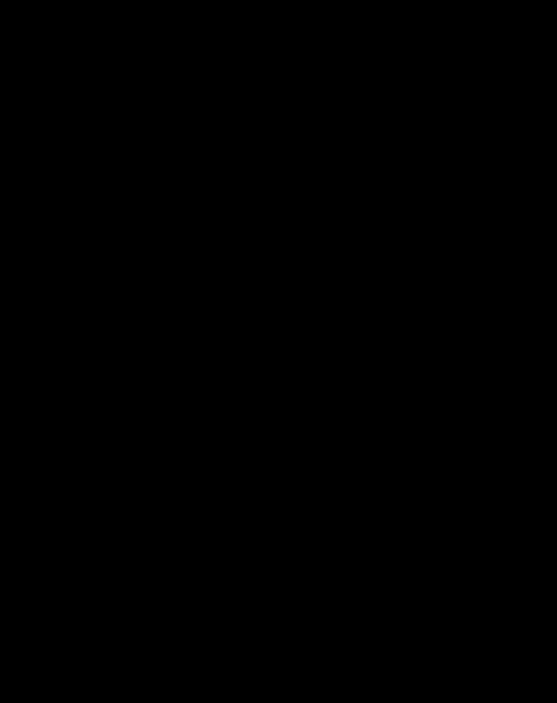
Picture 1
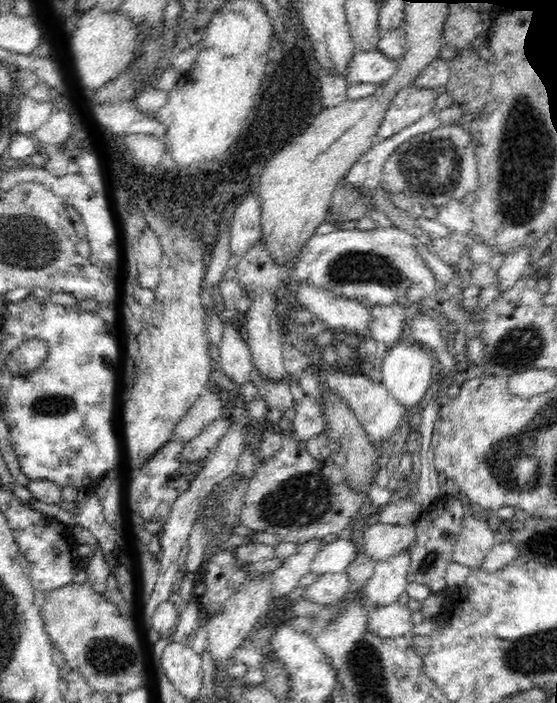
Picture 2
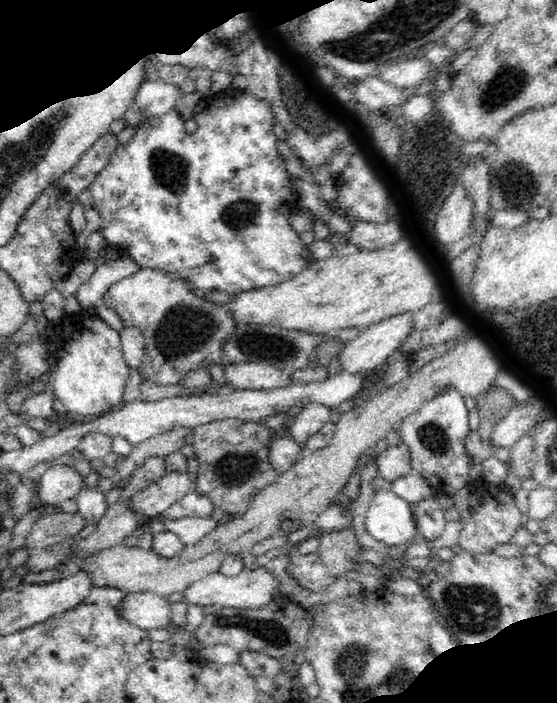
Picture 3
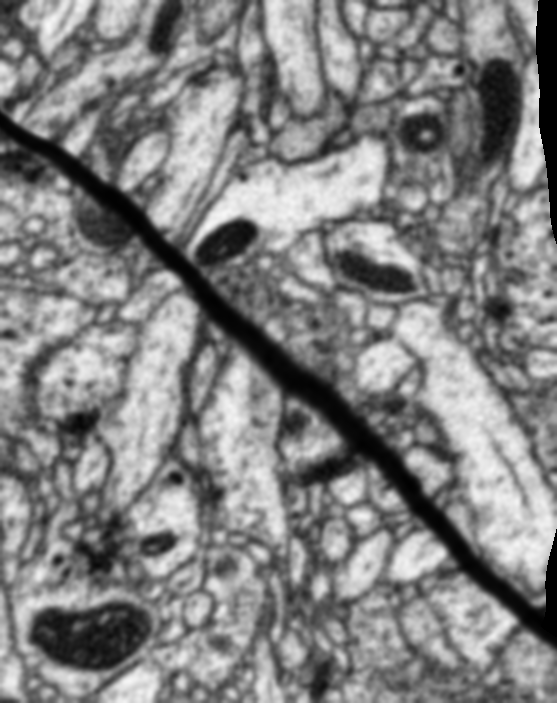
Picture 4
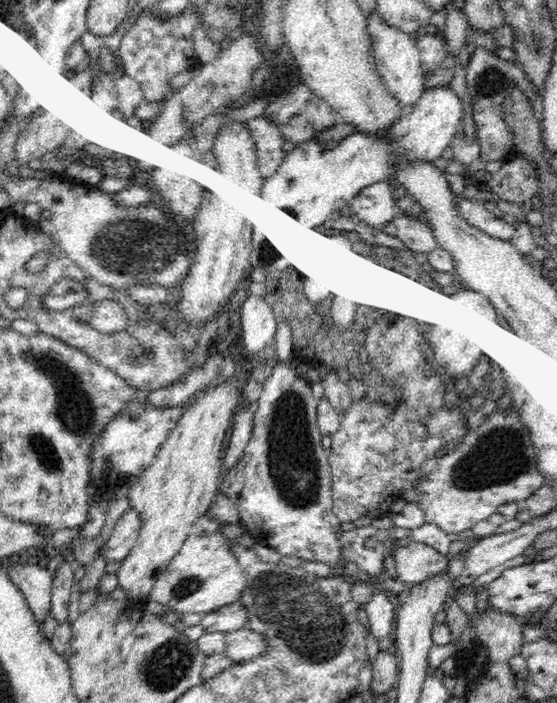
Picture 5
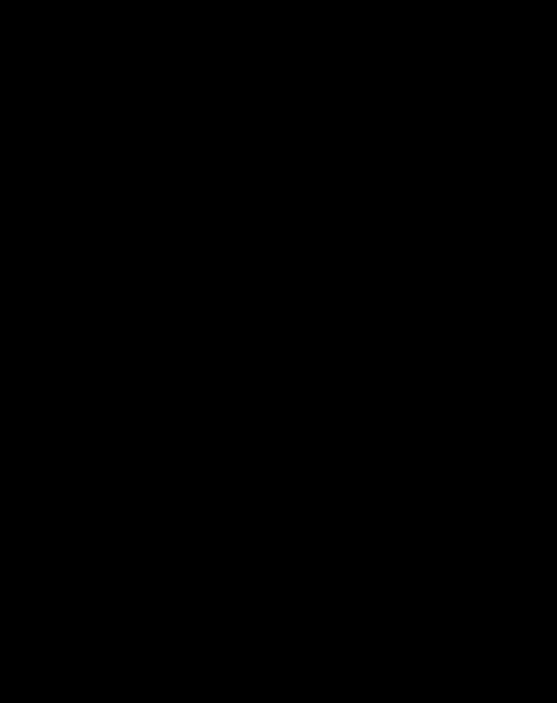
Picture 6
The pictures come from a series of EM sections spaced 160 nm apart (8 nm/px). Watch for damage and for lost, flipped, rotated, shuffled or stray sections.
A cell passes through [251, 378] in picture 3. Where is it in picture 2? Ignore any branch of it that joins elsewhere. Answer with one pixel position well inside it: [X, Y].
[198, 451]

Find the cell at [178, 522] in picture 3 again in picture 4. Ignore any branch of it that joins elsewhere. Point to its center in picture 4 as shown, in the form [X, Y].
[350, 490]

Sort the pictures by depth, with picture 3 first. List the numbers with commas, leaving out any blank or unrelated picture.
3, 2, 4, 5

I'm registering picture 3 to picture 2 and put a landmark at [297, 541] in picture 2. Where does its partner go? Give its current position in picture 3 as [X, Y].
[199, 497]

